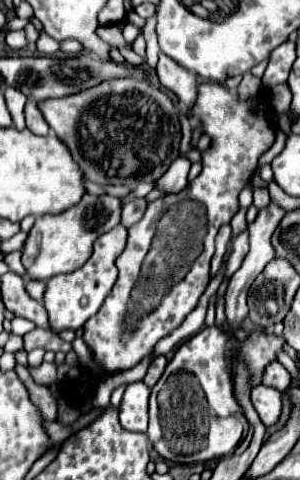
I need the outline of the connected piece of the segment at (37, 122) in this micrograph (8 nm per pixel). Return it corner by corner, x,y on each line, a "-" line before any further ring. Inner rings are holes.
28,102
24,114
26,114
26,128
28,128
30,132
34,132
34,134
38,134
38,136
46,136
46,134
50,132
50,126
46,126
42,114
38,112
36,102

